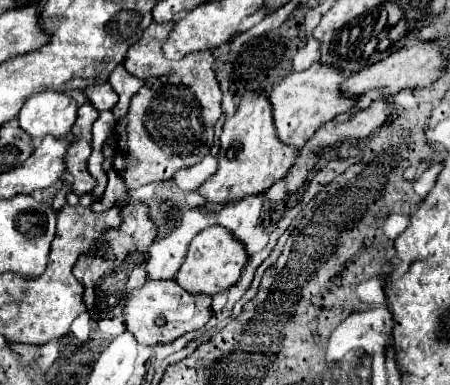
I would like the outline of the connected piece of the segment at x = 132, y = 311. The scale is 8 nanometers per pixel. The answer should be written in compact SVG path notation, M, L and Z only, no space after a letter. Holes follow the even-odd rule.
M148 281L144 287L134 291L130 295L126 307L124 307L124 325L126 329L136 337L142 345L158 345L158 343L170 343L178 339L184 333L202 329L212 311L210 311L212 297L208 295L190 295L186 293L176 281ZM158 317L164 317L164 325L158 327L154 321Z

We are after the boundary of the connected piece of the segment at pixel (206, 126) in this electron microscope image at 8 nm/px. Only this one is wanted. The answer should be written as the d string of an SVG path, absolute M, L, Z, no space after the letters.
M172 21L164 23L164 25L152 23L146 29L146 35L142 35L142 39L138 43L134 43L134 47L130 47L130 51L126 53L124 67L128 73L132 73L138 79L150 79L150 77L162 79L162 87L152 89L152 87L144 85L132 97L126 117L120 119L116 123L116 129L114 129L114 133L116 133L116 155L114 155L112 167L124 179L128 189L136 189L136 187L142 187L148 183L172 179L172 175L176 171L180 171L184 167L192 167L198 161L202 161L202 157L208 155L212 145L214 145L214 123L222 115L222 91L220 91L220 85L216 81L216 75L214 75L214 57L210 51L204 51L204 53L190 53L182 61L164 59L162 45L164 45L172 27L174 27Z

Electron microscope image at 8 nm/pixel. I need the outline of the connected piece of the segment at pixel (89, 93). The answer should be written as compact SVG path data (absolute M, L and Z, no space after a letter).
M102 83L102 85L88 85L84 89L86 99L92 103L94 109L98 111L112 111L118 103L118 95L114 93L114 89L110 87L110 83Z

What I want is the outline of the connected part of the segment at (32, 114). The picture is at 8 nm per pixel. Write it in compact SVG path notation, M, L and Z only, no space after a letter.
M44 91L32 95L24 103L18 123L32 139L42 139L46 135L60 139L68 137L76 123L76 113L78 105L72 97L58 91Z

